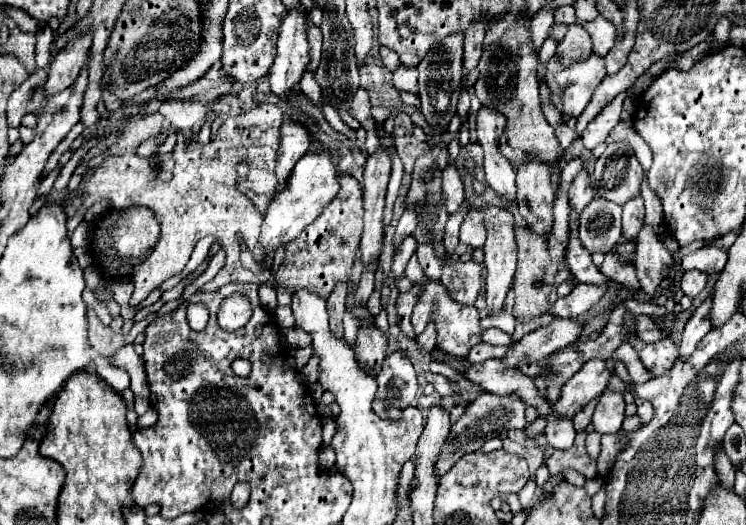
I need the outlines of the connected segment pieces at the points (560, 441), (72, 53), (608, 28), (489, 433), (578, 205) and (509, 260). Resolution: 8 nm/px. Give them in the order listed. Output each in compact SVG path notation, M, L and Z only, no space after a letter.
M548 419L546 425L546 441L552 449L570 449L574 443L576 431L572 419Z
M80 35L72 39L62 49L62 53L56 55L56 59L50 63L50 73L44 85L46 99L50 99L50 95L56 95L58 91L64 91L66 87L70 87L70 83L74 83L86 61L86 53L90 51L90 45L92 45L90 35Z
M596 17L590 23L578 23L578 25L582 25L582 27L588 29L590 37L592 37L594 51L598 51L598 55L606 55L608 49L614 45L616 27L614 27L614 23L606 21L604 17Z
M480 393L464 411L464 415L458 419L456 427L452 427L446 445L440 451L438 463L436 463L436 475L442 477L462 455L470 451L478 451L488 439L500 437L508 429L524 429L526 417L524 417L526 405L518 395L494 395L494 393Z
M584 169L572 181L572 187L570 187L568 195L570 195L570 209L574 209L578 213L578 217L580 217L582 211L588 207L588 203L594 199L590 177L588 177L588 173Z
M480 207L482 215L484 215L484 225L488 231L488 239L484 243L484 265L486 265L486 303L488 303L488 311L490 315L502 311L504 307L504 299L512 287L512 279L516 273L516 241L514 241L514 217L508 209L502 207Z

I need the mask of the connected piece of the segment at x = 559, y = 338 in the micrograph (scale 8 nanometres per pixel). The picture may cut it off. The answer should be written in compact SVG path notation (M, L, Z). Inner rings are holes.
M552 319L546 327L538 327L530 333L526 333L520 341L514 341L510 345L510 355L502 359L506 367L516 367L518 359L526 355L526 359L542 359L556 349L562 349L570 343L576 341L580 335L582 323L572 321L572 319Z

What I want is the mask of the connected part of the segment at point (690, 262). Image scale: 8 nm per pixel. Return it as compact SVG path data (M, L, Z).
M708 245L708 247L698 249L696 253L690 253L686 257L674 259L674 267L680 269L680 271L698 269L698 271L704 271L704 273L712 275L712 273L720 273L724 269L726 259L728 259L726 251L722 251L716 245Z

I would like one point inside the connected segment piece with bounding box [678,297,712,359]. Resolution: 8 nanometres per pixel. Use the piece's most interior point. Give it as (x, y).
(698, 325)

